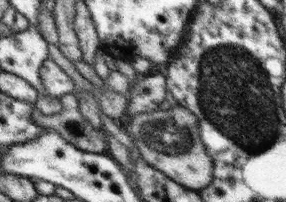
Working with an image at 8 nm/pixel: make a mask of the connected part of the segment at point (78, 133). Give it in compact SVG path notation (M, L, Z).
M72 93L60 98L62 109L52 115L44 115L38 108L32 112L32 119L42 129L56 130L67 142L85 153L100 154L106 149L106 134L94 129L82 117L77 97Z

